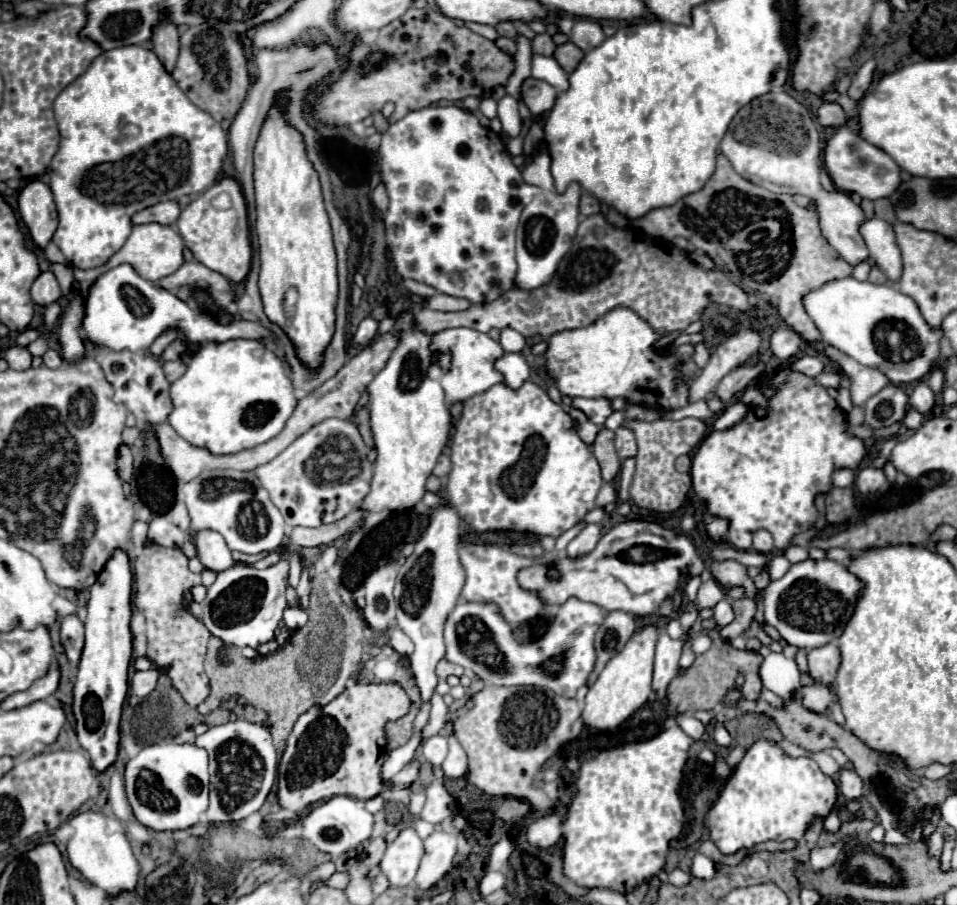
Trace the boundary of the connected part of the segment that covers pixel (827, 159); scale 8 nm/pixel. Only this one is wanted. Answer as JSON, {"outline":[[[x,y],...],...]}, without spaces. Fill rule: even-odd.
{"outline":[[[841,126],[829,140],[823,152],[823,162],[825,162],[825,170],[829,172],[833,184],[837,190],[853,194],[857,192],[861,198],[869,198],[869,200],[877,200],[877,198],[887,198],[891,196],[899,182],[899,166],[895,164],[895,160],[885,154],[881,148],[867,144],[861,136],[853,134],[847,126]]]}

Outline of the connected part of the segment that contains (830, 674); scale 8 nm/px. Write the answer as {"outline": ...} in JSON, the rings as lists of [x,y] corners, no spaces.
{"outline":[[[835,642],[809,650],[809,674],[821,684],[835,682],[839,668],[839,648]]]}

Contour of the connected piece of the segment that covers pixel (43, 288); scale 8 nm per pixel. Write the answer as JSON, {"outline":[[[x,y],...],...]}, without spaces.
{"outline":[[[53,272],[39,274],[39,278],[31,286],[31,298],[39,306],[49,306],[49,304],[57,302],[59,294],[61,294],[59,292],[59,284],[57,284]]]}

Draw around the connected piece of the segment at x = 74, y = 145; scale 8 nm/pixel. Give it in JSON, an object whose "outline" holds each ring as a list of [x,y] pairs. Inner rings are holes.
{"outline":[[[123,46],[123,48],[115,48],[115,50],[107,50],[101,56],[97,56],[89,70],[79,76],[73,84],[69,84],[55,100],[55,118],[61,130],[61,144],[59,150],[49,166],[49,188],[53,192],[55,198],[55,206],[59,212],[59,228],[53,236],[53,242],[59,246],[59,250],[65,254],[67,262],[75,268],[97,268],[103,266],[129,238],[131,234],[131,216],[143,208],[149,208],[153,204],[159,202],[167,202],[167,200],[179,200],[185,194],[197,194],[203,188],[215,184],[217,174],[221,172],[221,164],[223,158],[227,154],[227,132],[221,128],[219,122],[215,122],[207,112],[199,110],[187,96],[185,92],[175,84],[175,80],[165,72],[163,64],[159,62],[159,58],[155,56],[153,50],[147,50],[143,46]]]}

